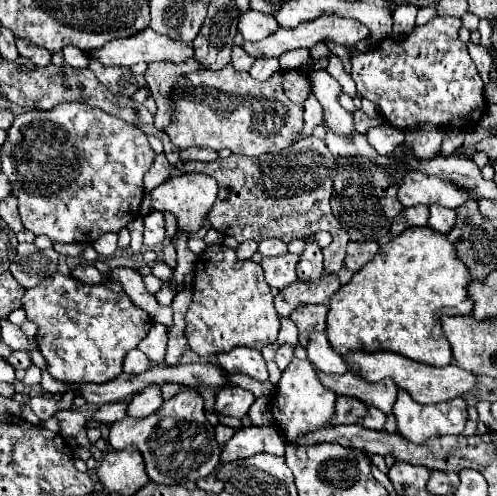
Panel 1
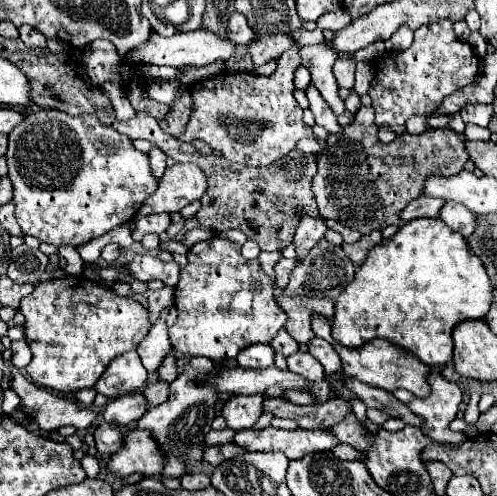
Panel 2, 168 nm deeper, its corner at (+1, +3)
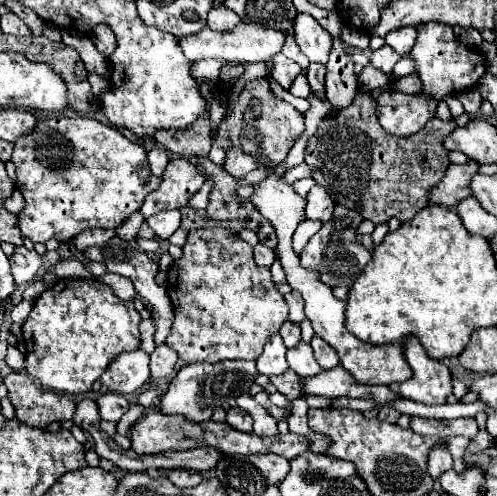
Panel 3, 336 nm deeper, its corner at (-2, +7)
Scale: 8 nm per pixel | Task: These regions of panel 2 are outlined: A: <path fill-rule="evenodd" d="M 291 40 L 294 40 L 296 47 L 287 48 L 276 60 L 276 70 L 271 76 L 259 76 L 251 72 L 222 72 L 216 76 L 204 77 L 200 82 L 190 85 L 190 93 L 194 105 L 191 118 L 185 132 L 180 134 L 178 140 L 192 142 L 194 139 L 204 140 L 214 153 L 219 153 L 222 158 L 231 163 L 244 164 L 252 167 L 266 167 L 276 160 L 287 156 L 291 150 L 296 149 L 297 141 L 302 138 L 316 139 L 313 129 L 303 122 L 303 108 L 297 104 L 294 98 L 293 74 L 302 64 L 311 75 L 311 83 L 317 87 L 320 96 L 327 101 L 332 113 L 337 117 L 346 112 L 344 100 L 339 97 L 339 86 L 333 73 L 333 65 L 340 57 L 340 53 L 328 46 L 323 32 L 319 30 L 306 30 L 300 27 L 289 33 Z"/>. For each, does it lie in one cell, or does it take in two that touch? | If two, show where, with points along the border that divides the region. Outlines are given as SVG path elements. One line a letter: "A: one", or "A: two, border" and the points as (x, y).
A: two, border (325, 43), (302, 46), (298, 51), (302, 63)

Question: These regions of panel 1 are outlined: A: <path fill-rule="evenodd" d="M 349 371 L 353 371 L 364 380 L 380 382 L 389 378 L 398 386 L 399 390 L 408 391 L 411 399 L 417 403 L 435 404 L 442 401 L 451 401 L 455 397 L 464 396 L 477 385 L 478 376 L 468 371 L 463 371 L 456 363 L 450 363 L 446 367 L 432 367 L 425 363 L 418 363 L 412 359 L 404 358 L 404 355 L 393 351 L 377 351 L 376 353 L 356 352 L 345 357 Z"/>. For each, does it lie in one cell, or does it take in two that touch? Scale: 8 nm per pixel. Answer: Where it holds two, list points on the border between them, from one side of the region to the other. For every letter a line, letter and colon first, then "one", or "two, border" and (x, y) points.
A: one

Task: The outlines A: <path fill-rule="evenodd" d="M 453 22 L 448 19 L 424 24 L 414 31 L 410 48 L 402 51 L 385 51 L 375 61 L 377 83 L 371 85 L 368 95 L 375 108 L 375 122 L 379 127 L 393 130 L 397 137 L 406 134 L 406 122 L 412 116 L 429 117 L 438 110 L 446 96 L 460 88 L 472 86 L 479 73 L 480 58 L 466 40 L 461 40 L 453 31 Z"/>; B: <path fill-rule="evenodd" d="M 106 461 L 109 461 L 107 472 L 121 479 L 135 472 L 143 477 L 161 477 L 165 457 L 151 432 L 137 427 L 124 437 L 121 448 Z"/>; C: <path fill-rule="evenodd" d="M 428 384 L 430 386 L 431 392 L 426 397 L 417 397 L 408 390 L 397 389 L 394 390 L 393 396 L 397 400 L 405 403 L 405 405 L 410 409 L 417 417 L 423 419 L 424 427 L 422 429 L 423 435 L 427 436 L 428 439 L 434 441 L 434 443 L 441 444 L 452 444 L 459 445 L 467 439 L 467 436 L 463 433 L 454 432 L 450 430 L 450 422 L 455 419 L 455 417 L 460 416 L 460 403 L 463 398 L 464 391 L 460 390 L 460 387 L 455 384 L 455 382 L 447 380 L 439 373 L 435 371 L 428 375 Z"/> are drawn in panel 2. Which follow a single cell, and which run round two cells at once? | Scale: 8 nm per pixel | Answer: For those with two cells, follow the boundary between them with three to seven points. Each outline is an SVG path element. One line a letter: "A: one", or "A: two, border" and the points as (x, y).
A: one
B: one
C: one

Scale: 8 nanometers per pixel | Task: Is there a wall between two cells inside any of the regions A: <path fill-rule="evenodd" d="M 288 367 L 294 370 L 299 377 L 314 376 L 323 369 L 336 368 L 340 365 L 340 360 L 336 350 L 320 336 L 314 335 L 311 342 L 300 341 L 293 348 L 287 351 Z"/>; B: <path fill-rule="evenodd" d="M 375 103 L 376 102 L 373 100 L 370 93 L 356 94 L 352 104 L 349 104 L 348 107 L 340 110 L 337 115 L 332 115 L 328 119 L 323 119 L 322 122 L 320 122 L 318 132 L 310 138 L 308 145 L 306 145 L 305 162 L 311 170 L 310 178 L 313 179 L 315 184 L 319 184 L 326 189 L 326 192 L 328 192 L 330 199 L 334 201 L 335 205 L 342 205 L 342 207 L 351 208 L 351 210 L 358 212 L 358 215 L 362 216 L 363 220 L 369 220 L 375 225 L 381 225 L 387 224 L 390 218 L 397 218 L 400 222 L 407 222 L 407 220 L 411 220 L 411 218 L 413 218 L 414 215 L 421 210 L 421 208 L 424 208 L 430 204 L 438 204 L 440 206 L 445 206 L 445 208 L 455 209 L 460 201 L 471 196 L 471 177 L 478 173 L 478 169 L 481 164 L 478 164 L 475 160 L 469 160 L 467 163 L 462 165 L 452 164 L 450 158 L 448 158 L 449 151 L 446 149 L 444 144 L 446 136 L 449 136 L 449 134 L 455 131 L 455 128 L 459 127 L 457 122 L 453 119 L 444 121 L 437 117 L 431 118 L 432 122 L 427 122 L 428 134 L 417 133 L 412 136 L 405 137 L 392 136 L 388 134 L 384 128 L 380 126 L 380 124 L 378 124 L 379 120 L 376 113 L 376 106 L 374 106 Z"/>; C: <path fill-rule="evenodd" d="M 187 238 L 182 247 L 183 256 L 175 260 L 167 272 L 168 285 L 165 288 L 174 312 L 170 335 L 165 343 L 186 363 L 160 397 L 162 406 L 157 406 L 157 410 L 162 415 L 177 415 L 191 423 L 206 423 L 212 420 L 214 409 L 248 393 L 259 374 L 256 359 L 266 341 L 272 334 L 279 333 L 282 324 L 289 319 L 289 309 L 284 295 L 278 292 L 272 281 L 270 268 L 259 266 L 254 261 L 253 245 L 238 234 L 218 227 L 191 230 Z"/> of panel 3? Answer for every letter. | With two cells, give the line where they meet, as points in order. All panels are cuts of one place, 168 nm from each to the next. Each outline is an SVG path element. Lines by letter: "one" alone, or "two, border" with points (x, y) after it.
A: two, border (309, 342), (315, 360), (322, 369)
B: two, border (452, 164), (429, 190), (427, 194), (428, 204)
C: two, border (255, 361), (237, 358), (224, 359), (213, 363), (199, 361), (186, 363)

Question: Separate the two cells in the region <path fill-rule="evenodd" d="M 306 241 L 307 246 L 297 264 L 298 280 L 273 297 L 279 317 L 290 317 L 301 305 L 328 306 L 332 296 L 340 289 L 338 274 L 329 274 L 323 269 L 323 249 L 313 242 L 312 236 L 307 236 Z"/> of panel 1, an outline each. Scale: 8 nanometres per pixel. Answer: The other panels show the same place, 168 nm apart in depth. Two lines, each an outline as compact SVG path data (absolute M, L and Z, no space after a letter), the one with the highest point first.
M312 236L306 237L307 246L297 264L297 277L300 281L317 281L325 273L322 264L323 249L315 244Z
M323 273L317 281L296 280L292 285L279 291L273 297L274 307L279 317L290 314L301 305L323 304L328 306L332 296L340 289L338 274Z

